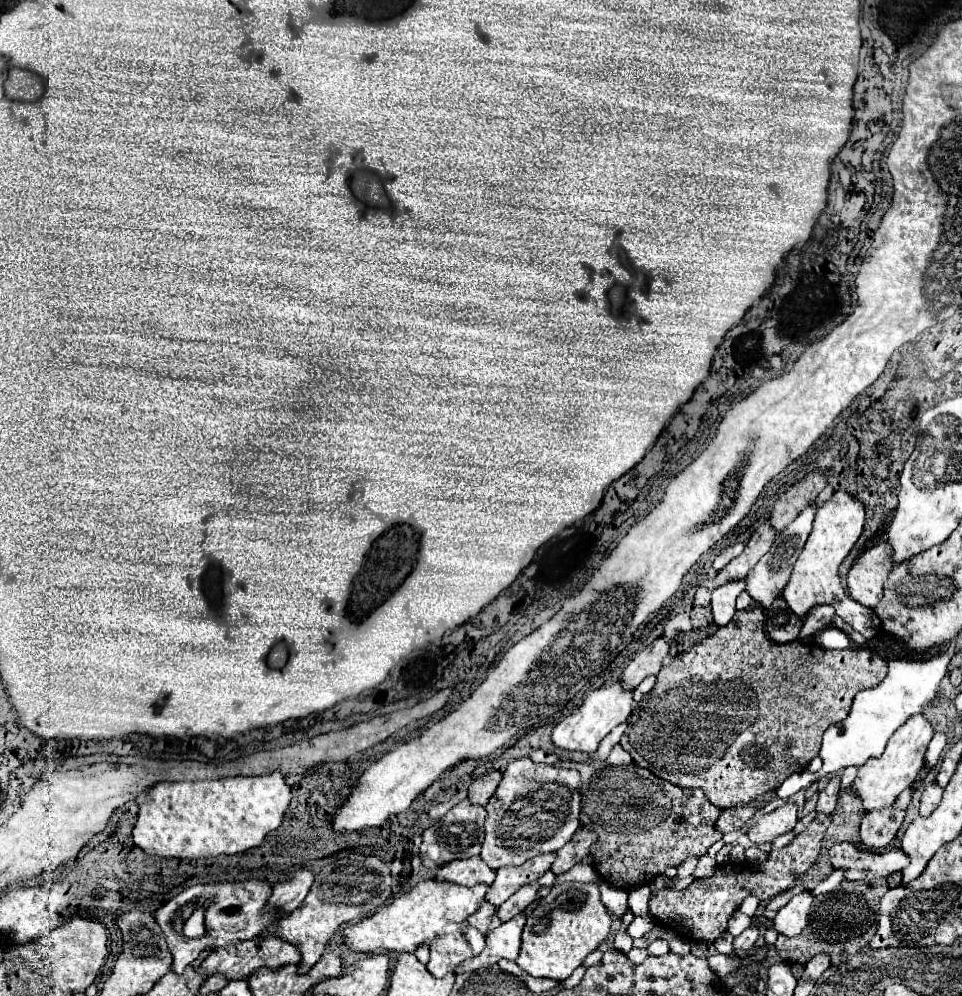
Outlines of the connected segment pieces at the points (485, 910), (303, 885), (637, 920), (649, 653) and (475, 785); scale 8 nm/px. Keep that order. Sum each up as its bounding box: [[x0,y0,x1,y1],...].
[[468,902,496,934],[270,868,314,914],[626,916,652,938],[622,638,670,690],[468,772,502,806]]

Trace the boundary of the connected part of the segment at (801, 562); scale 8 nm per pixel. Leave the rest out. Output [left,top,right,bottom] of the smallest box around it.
[782,490,880,640]

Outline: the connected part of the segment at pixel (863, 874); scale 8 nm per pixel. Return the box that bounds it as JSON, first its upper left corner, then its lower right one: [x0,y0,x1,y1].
[828,842,910,880]

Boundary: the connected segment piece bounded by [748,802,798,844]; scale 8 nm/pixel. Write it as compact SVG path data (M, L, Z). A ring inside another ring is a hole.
M788 802L780 808L776 808L774 812L762 816L750 830L748 830L748 838L754 844L766 844L766 842L774 842L776 836L790 832L796 826L796 804Z

